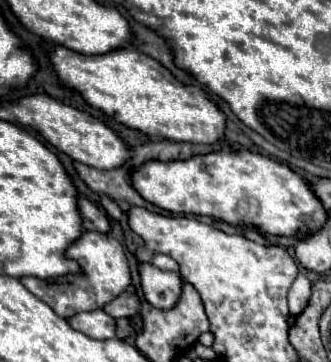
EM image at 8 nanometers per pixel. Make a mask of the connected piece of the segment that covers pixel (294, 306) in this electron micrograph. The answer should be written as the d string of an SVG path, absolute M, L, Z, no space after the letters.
M300 272L288 292L290 316L298 316L304 310L304 306L308 304L308 298L310 298L310 280L306 278L304 272Z

